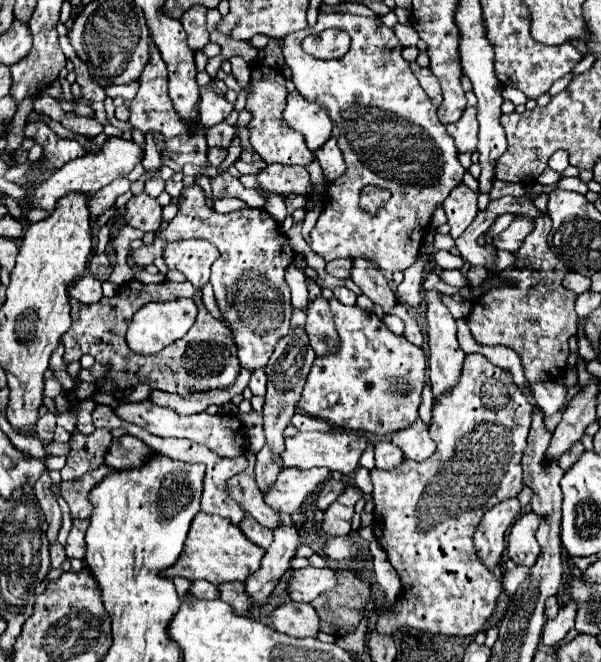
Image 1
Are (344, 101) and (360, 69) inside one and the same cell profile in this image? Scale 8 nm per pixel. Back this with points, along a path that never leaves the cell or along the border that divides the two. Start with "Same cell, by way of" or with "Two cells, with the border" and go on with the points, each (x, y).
Same cell, by way of (350, 83)

